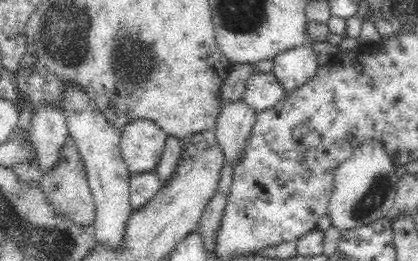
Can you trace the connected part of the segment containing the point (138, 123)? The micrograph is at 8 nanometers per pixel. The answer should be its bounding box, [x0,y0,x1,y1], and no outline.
[120,119,168,174]

